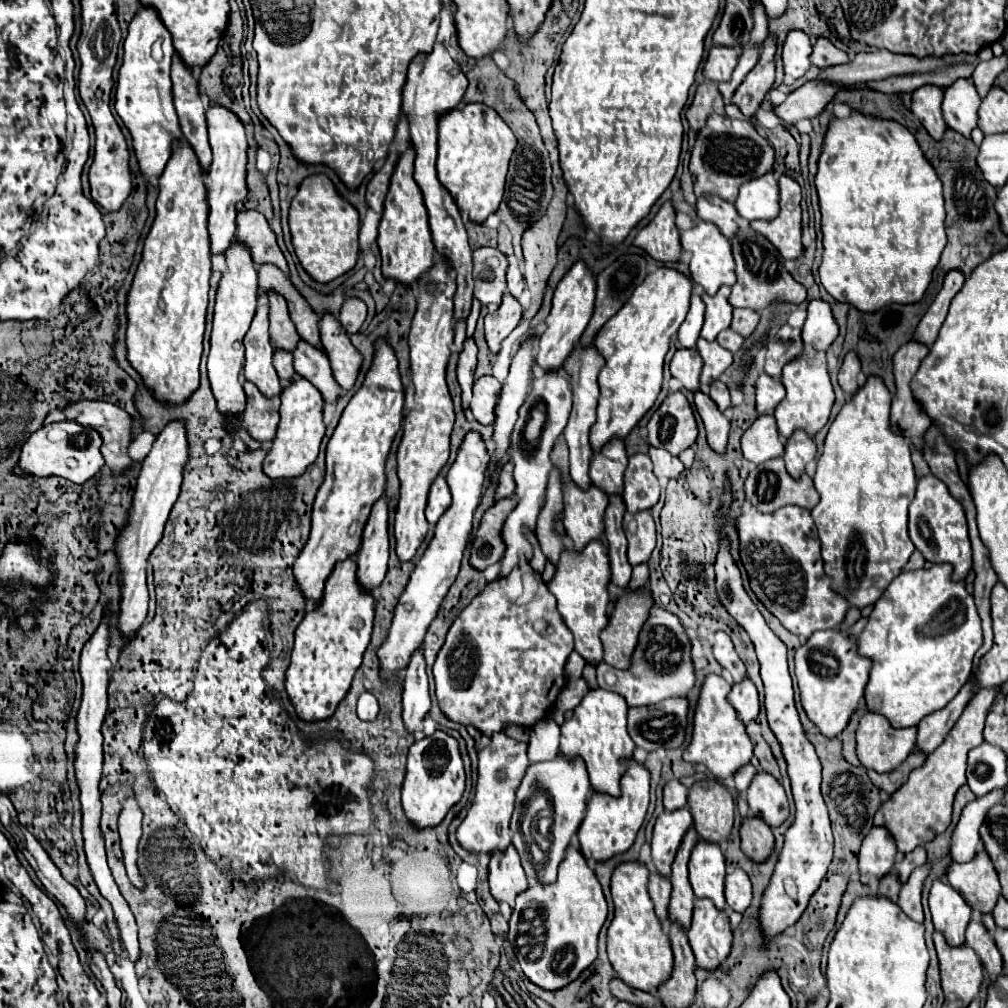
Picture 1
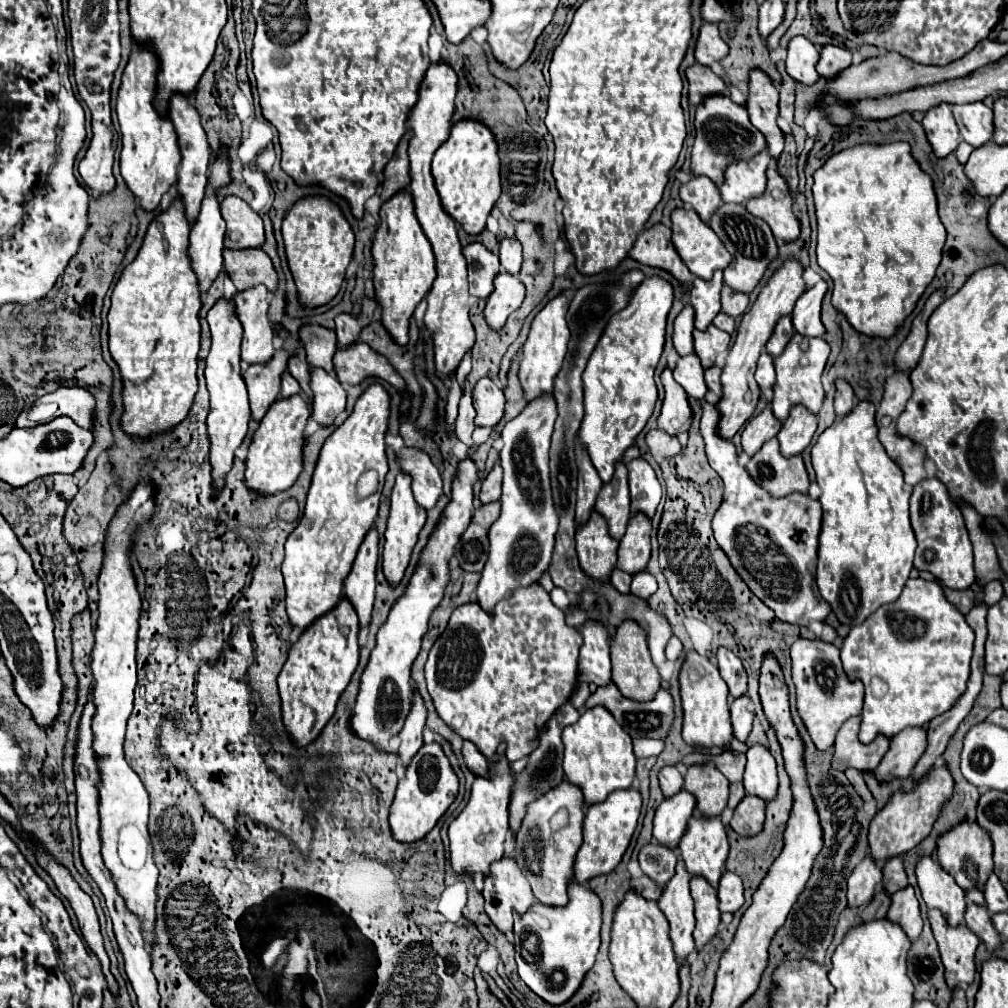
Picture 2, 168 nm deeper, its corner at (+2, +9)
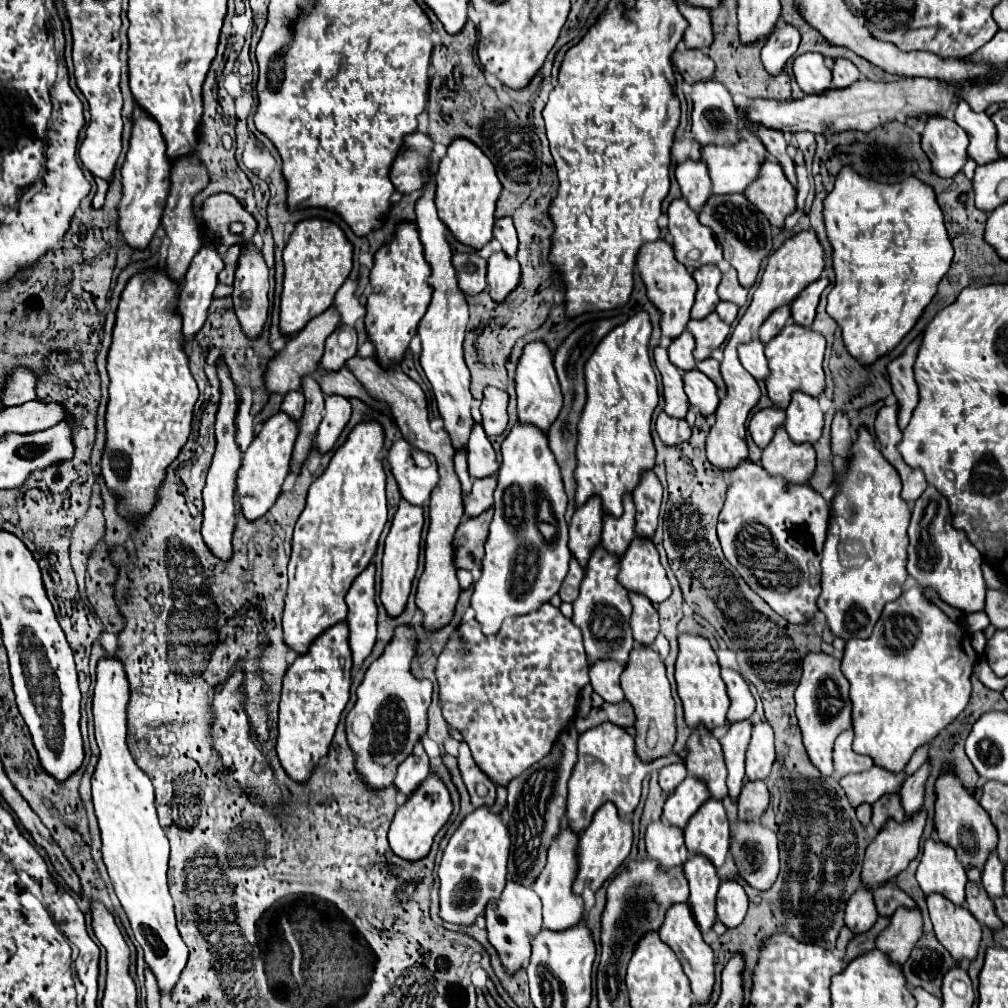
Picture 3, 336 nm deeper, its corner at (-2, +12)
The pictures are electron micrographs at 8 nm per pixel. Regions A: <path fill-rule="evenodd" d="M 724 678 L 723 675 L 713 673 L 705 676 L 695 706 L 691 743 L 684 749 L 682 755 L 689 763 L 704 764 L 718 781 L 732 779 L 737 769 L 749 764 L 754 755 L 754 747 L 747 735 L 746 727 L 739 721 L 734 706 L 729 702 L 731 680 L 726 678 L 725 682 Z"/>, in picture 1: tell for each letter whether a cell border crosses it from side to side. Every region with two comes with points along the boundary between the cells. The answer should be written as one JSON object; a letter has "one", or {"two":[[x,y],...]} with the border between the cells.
{"A":"one"}

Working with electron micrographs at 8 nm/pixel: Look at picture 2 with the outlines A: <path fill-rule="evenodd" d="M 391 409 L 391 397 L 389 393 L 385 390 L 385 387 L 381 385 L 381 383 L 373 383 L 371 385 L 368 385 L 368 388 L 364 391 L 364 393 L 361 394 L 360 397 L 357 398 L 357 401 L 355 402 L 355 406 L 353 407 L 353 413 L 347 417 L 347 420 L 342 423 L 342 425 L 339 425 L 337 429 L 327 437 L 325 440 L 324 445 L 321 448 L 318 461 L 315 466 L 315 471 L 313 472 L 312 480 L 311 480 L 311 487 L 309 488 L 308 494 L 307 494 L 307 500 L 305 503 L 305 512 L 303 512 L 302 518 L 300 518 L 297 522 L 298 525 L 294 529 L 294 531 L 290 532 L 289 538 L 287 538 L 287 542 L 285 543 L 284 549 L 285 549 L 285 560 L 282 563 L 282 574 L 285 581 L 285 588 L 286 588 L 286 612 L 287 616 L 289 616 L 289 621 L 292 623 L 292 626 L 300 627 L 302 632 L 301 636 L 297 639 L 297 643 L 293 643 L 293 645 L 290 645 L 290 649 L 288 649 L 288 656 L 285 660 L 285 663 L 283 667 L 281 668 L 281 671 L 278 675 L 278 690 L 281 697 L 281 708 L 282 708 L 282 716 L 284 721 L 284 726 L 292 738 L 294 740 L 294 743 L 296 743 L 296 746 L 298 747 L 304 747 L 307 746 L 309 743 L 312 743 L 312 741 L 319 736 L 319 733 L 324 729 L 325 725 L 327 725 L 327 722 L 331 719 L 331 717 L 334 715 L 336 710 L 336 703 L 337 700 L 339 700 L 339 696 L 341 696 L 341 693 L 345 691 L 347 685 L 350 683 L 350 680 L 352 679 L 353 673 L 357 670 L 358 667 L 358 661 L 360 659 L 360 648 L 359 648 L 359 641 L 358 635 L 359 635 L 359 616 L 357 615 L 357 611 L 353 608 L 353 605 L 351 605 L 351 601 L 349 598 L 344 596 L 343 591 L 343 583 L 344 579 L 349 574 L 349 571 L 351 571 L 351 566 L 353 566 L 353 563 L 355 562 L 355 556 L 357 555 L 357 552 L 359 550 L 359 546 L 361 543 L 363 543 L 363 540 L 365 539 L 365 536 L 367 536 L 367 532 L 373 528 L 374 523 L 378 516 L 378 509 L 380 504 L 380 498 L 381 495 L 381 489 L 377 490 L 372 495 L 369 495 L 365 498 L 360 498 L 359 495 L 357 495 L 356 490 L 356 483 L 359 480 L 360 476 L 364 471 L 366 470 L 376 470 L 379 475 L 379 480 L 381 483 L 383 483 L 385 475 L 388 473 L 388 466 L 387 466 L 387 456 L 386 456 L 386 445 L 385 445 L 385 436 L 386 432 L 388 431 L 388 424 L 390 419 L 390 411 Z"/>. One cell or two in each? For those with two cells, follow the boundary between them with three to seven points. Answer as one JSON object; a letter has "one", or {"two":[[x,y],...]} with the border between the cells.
{"A":{"two":[[343,595],[331,608],[315,618],[302,630]]}}

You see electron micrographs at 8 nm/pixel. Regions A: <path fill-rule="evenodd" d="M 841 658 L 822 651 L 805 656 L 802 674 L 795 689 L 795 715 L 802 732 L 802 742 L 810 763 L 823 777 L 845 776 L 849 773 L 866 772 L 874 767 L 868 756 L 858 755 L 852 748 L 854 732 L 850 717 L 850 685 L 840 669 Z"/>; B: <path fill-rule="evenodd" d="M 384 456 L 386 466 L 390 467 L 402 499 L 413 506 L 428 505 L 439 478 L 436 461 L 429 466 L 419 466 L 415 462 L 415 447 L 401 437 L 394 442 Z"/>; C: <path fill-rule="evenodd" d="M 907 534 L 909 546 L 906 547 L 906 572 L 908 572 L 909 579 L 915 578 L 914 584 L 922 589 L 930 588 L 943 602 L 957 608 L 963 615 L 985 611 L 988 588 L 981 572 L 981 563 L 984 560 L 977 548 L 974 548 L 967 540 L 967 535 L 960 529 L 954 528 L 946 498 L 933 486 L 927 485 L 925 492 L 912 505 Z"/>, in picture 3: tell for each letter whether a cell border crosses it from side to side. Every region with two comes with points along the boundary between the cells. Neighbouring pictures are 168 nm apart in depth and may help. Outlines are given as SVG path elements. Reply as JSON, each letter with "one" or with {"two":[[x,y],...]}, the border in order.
{"A":{"two":[[851,729],[845,729],[833,742],[831,758],[835,775]]},"B":"one","C":"one"}

